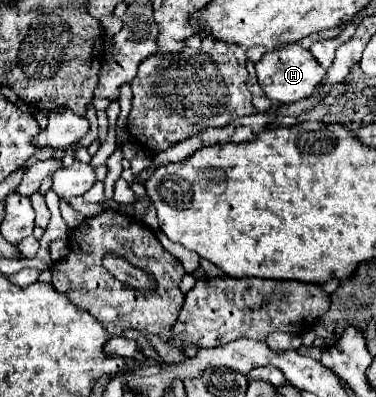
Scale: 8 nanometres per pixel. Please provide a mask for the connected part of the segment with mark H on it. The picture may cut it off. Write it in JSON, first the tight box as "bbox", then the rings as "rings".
{"bbox":[255,43,325,103],"rings":[[[299,43],[267,51],[265,57],[259,63],[255,63],[255,69],[257,69],[257,81],[259,81],[261,89],[265,91],[265,97],[269,97],[271,101],[277,101],[277,103],[293,103],[293,101],[311,97],[315,93],[317,85],[325,77],[325,69]]]}

